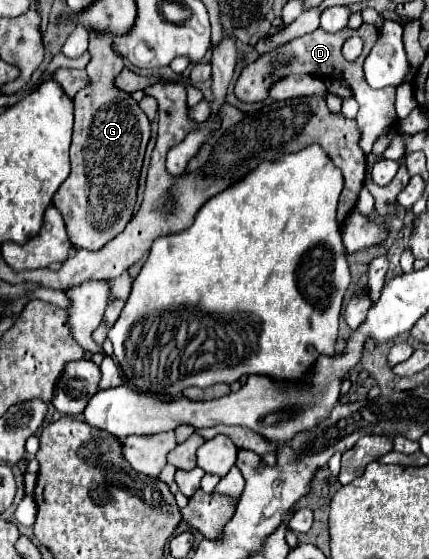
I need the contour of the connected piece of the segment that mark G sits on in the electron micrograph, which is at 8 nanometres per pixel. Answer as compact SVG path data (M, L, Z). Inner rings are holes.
M89 31L91 61L87 73L91 83L73 97L75 127L71 143L71 175L63 181L51 203L61 211L73 249L97 251L119 235L133 217L139 173L149 141L149 119L129 93L115 89L113 79L125 67L111 51L111 33Z

